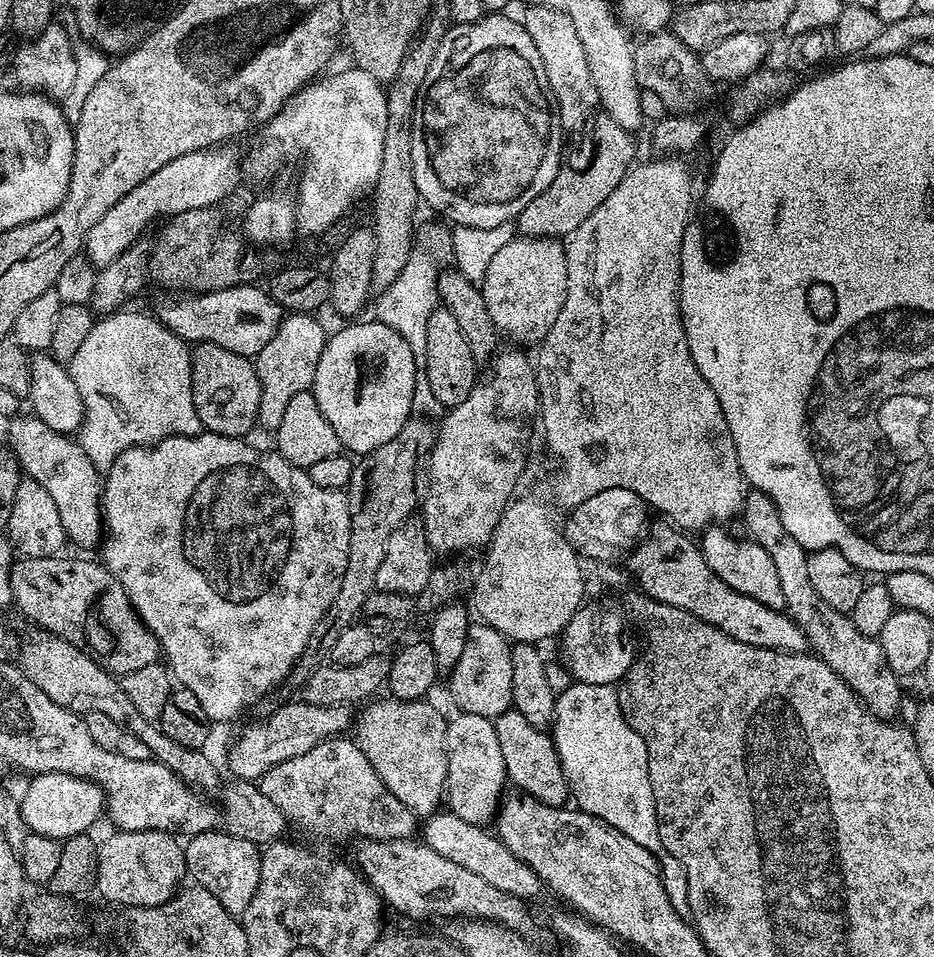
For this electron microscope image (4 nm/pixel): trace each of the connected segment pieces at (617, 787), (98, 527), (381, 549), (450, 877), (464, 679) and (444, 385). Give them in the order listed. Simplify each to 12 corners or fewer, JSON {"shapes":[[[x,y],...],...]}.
{"shapes":[[[574,682],[550,735],[579,811],[659,849],[621,693]],[[17,419],[11,451],[64,535],[102,536],[102,480],[75,439]],[[434,428],[403,430],[353,463],[346,570],[316,640],[361,619],[386,545],[417,511]],[[416,838],[355,841],[404,916],[523,929],[525,901]],[[476,622],[450,671],[460,712],[513,707],[512,651]],[[443,306],[430,314],[422,349],[428,392],[457,408],[478,365]]]}

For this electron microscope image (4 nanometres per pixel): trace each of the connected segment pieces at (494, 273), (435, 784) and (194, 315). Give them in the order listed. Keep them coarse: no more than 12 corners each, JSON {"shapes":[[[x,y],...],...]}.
{"shapes":[[[506,242],[482,291],[501,337],[543,341],[564,305],[567,247]],[[385,698],[354,739],[420,818],[445,799],[448,720],[427,699]],[[263,287],[172,294],[158,319],[189,345],[254,358],[282,309]]]}

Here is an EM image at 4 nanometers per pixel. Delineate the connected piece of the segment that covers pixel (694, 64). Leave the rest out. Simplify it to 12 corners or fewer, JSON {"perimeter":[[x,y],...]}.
{"perimeter":[[670,30],[634,48],[641,89],[672,114],[696,114],[714,81]]}

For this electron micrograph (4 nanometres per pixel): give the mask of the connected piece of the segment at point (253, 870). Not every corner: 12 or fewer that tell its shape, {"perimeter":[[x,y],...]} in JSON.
{"perimeter":[[229,832],[183,845],[184,866],[243,917],[258,890],[261,849]]}

